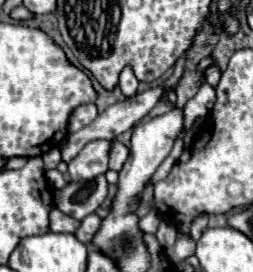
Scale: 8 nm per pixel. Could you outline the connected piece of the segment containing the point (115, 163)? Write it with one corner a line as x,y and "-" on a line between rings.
112,140
112,150
110,150
110,168
118,172
118,170
122,168
122,164
126,162
126,158
128,158
128,148
126,148
122,142

